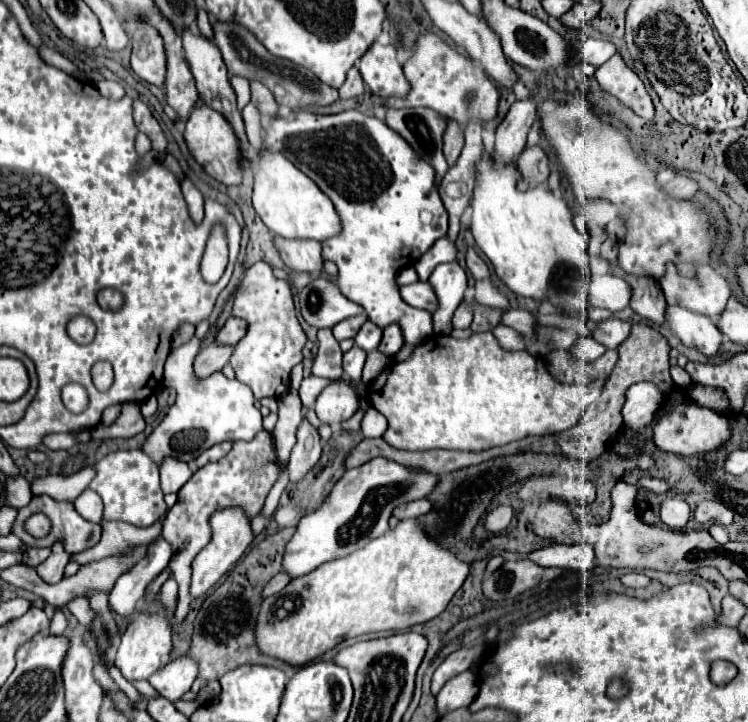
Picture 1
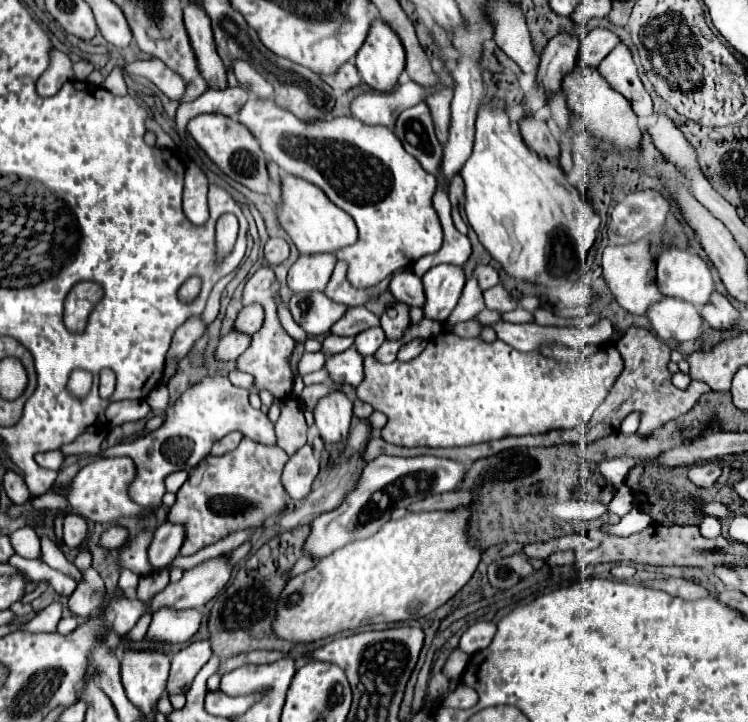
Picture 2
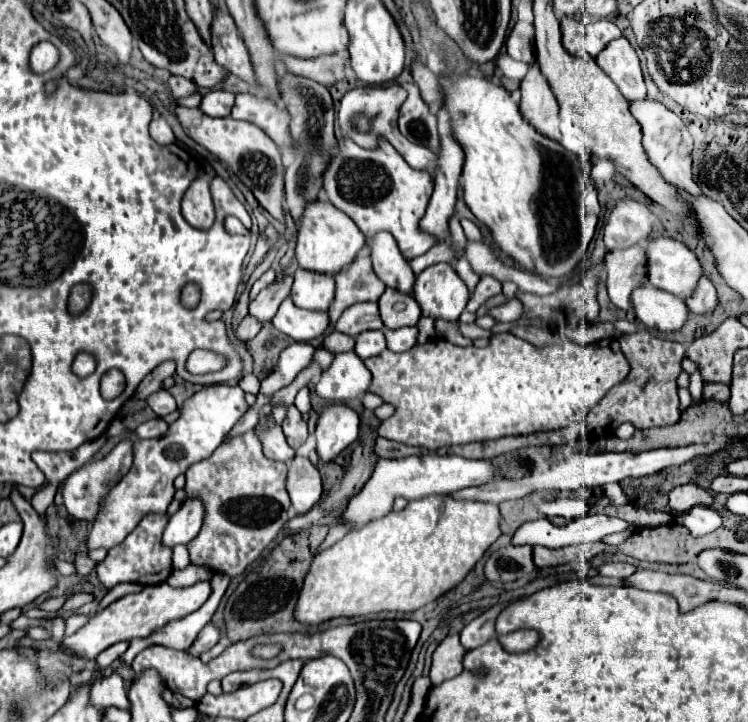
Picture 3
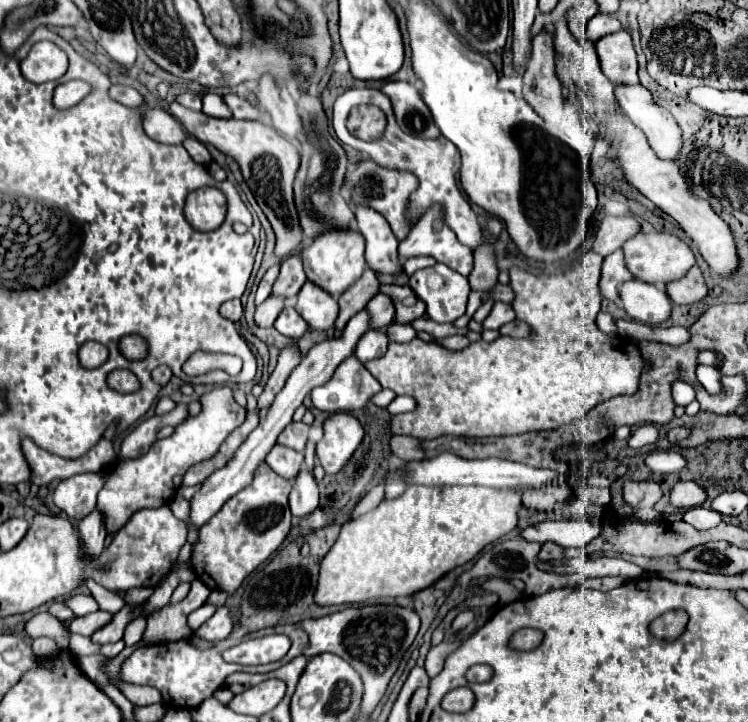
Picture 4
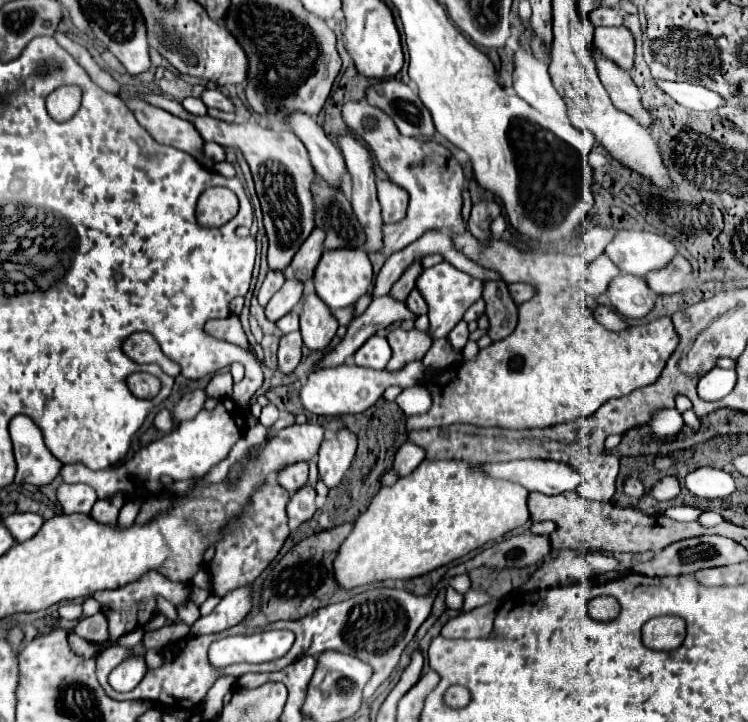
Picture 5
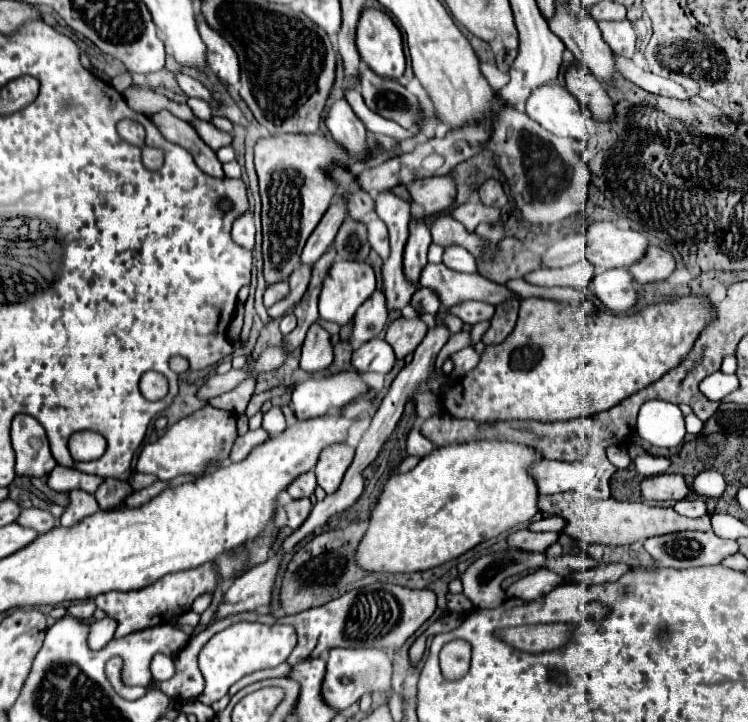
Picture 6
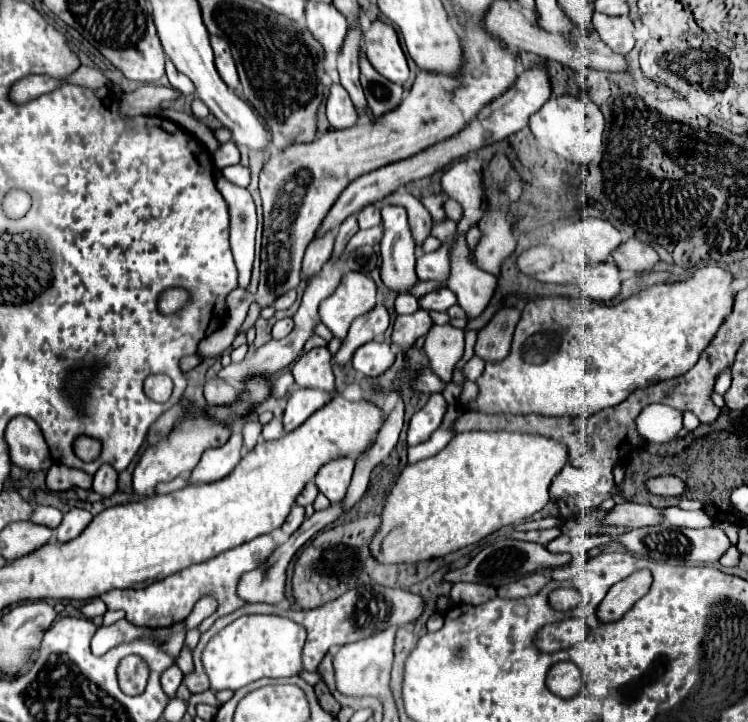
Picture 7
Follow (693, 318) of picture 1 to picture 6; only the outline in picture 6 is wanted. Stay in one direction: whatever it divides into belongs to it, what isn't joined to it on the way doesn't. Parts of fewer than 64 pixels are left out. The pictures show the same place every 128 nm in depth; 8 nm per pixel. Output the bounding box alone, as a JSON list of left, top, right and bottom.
[592,268,636,312]

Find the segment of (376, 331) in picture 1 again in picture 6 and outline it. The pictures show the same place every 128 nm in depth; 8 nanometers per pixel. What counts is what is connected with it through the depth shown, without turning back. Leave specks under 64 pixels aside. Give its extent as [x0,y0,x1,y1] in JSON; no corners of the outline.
[352,340,396,374]

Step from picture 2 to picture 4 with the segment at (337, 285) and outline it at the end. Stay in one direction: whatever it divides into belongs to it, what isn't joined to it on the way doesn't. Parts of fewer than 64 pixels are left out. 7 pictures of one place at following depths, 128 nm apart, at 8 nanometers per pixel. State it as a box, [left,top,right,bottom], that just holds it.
[336,268,378,330]

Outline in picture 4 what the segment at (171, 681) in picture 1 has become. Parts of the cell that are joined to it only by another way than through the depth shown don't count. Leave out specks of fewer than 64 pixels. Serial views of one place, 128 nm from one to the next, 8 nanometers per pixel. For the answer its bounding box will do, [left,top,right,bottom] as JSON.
[198,606,234,642]

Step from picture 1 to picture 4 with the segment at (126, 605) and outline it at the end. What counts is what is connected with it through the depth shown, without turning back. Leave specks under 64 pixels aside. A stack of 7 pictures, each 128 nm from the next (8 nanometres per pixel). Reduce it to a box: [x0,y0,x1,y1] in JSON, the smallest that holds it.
[190,310,370,526]

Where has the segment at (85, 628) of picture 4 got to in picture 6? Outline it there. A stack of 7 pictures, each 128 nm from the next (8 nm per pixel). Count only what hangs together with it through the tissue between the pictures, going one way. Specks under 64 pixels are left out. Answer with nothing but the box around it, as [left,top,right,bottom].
[88,618,116,650]

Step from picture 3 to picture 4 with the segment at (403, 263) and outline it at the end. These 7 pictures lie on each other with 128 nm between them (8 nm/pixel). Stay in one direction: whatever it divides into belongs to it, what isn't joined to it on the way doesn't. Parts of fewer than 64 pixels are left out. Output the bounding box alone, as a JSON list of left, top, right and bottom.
[352,204,402,274]

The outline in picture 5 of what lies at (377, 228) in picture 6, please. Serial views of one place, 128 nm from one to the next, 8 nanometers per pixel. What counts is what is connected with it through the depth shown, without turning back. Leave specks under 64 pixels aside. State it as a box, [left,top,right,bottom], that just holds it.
[342,102,466,258]

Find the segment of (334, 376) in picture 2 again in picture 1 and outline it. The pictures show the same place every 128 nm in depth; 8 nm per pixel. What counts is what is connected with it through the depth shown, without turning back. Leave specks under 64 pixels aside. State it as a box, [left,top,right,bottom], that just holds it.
[342,346,366,380]

